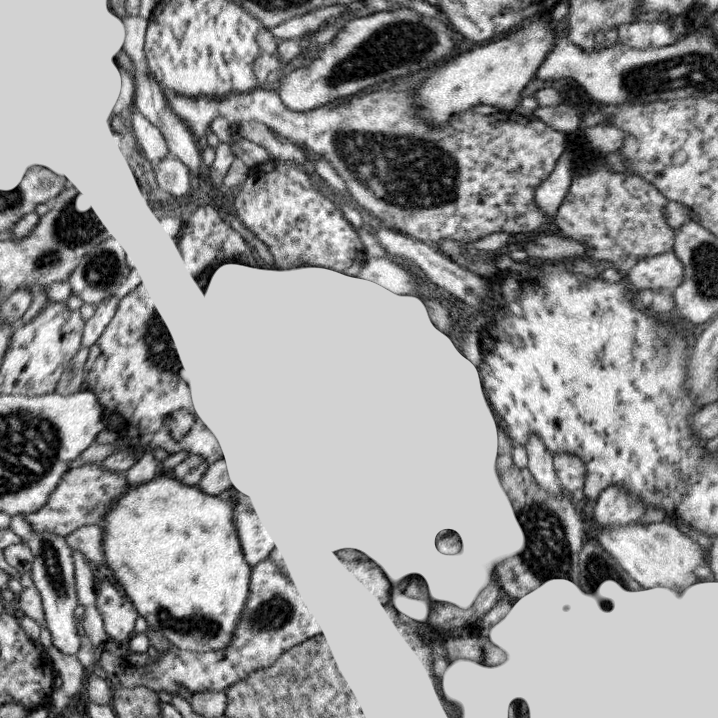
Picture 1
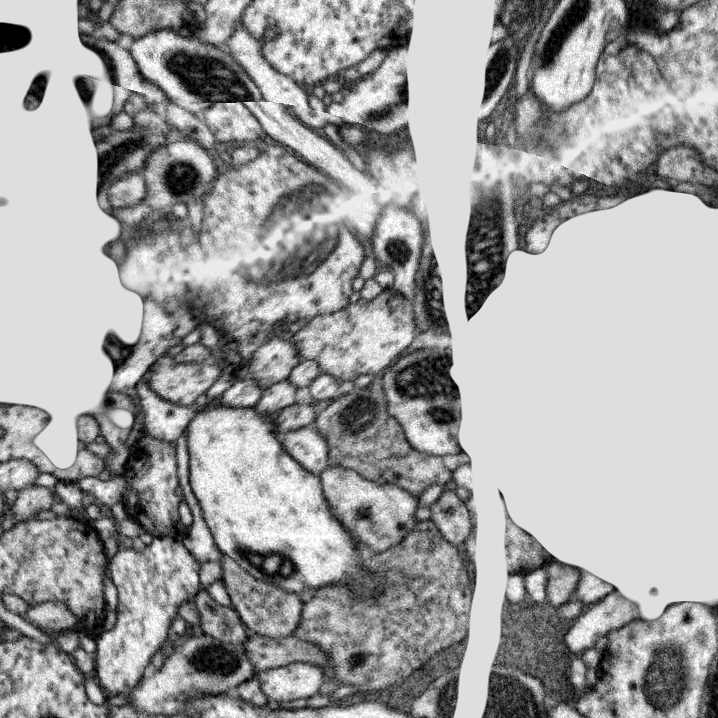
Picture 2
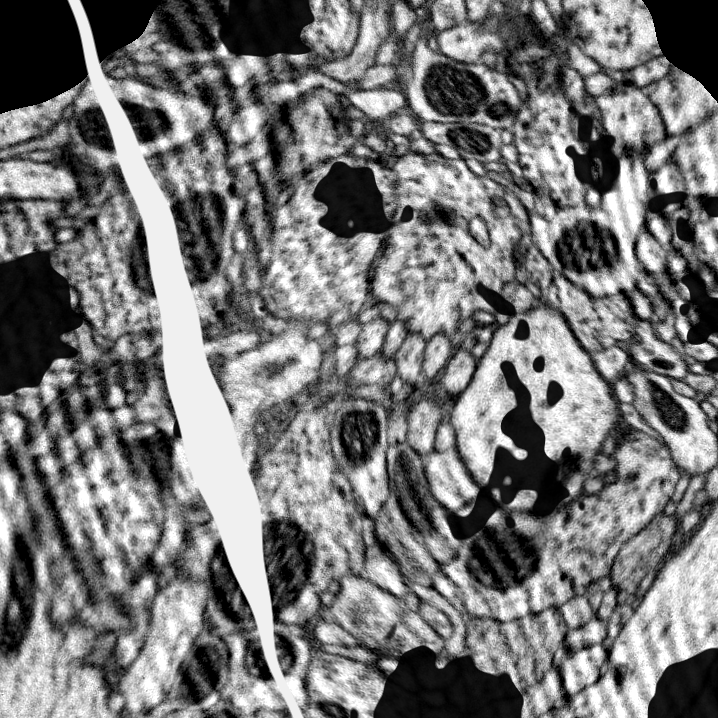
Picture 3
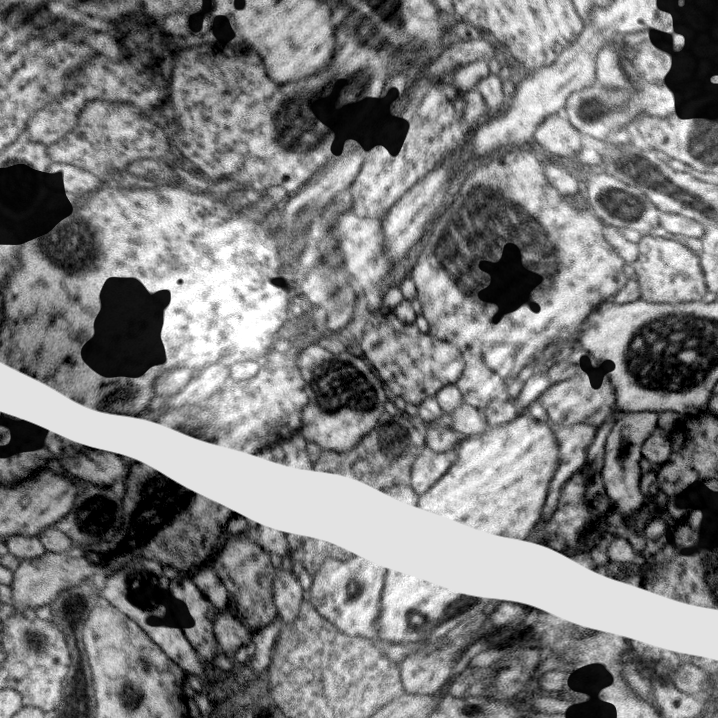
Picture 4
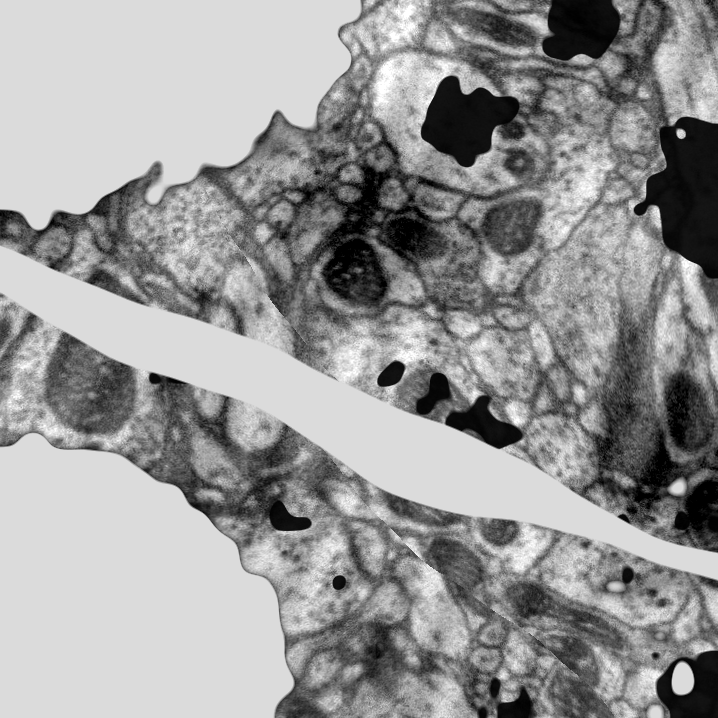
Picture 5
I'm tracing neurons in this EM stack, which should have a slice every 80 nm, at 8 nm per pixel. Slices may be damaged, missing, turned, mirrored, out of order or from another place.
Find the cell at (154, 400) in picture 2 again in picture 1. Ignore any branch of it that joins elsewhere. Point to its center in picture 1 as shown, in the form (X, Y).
(87, 540)

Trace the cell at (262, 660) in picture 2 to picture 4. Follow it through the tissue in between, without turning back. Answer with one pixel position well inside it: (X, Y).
(403, 709)

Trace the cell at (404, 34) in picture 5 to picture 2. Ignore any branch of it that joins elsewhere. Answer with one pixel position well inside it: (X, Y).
(183, 383)

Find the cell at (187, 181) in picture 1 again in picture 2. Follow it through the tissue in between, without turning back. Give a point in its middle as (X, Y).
(234, 121)

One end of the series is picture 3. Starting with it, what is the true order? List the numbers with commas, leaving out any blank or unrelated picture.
3, 5, 1, 4, 2

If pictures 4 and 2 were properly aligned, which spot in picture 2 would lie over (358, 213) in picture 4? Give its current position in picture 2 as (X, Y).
(419, 211)

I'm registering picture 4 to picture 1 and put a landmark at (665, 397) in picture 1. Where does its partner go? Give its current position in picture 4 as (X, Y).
(54, 295)

